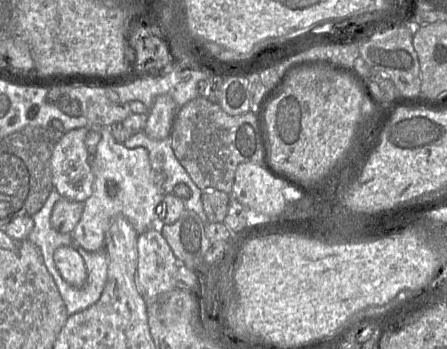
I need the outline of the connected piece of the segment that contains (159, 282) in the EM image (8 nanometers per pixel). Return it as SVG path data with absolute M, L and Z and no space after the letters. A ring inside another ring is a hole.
M159 220L158 225L137 237L136 282L147 305L172 288L179 288L176 287L179 261L161 233L164 225Z

